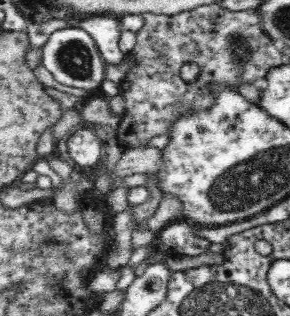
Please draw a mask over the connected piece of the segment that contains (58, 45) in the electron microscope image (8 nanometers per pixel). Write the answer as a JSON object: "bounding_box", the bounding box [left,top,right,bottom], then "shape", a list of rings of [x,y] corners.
{"bounding_box":[42,29,106,92],"shape":[[[59,29],[47,43],[42,46],[42,64],[53,77],[67,87],[84,89],[87,92],[97,89],[105,79],[106,63],[95,44],[95,41],[81,29]]]}

